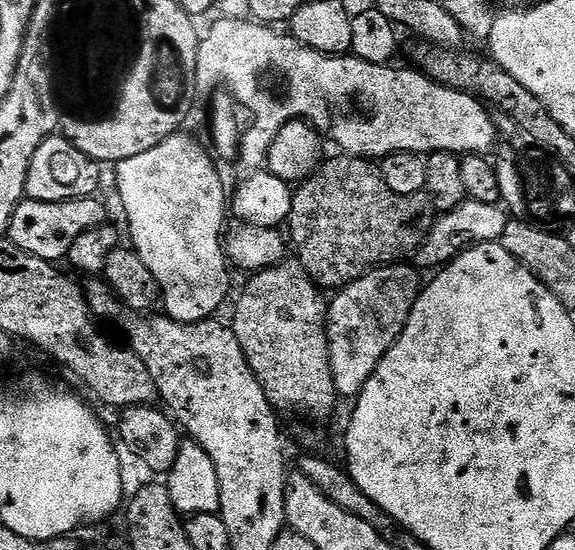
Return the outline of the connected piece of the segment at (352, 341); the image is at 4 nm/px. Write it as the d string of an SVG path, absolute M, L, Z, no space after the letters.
M407 262L385 264L359 276L352 284L338 289L332 295L335 297L330 297L327 309L329 362L335 390L340 397L358 397L373 370L377 370L381 358L385 358L405 330L421 291L418 274Z

